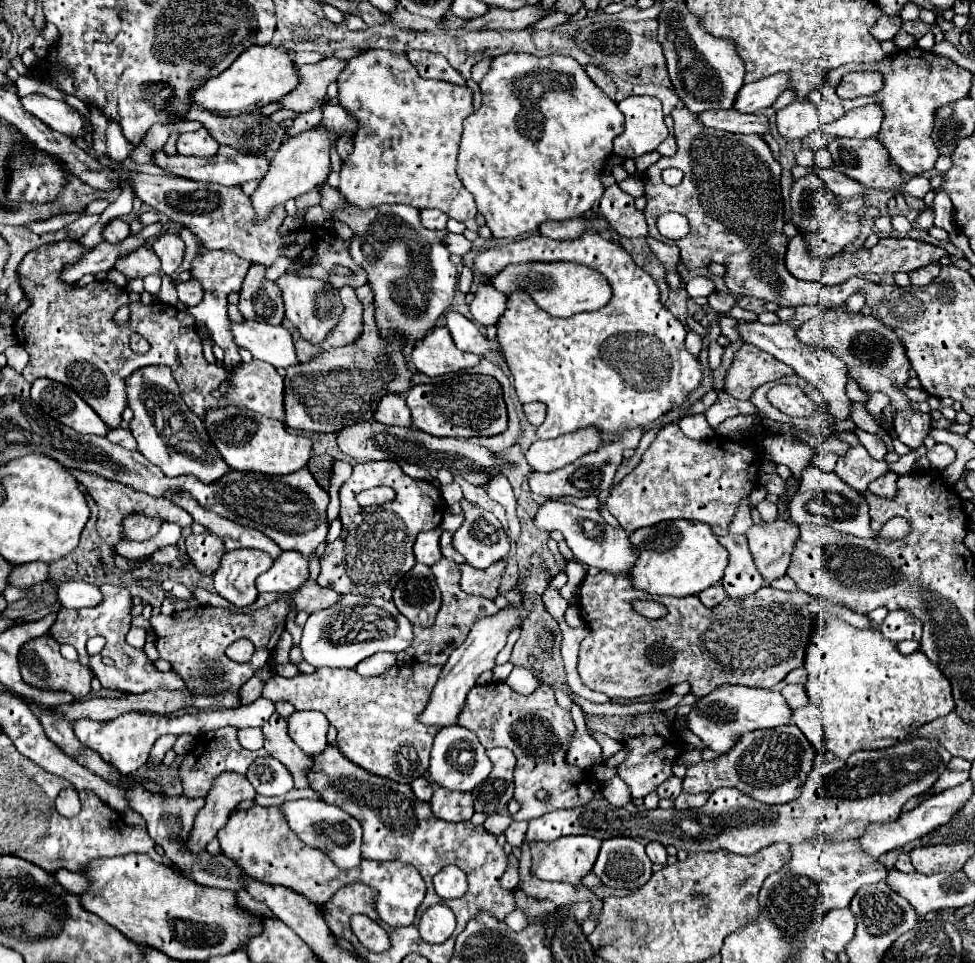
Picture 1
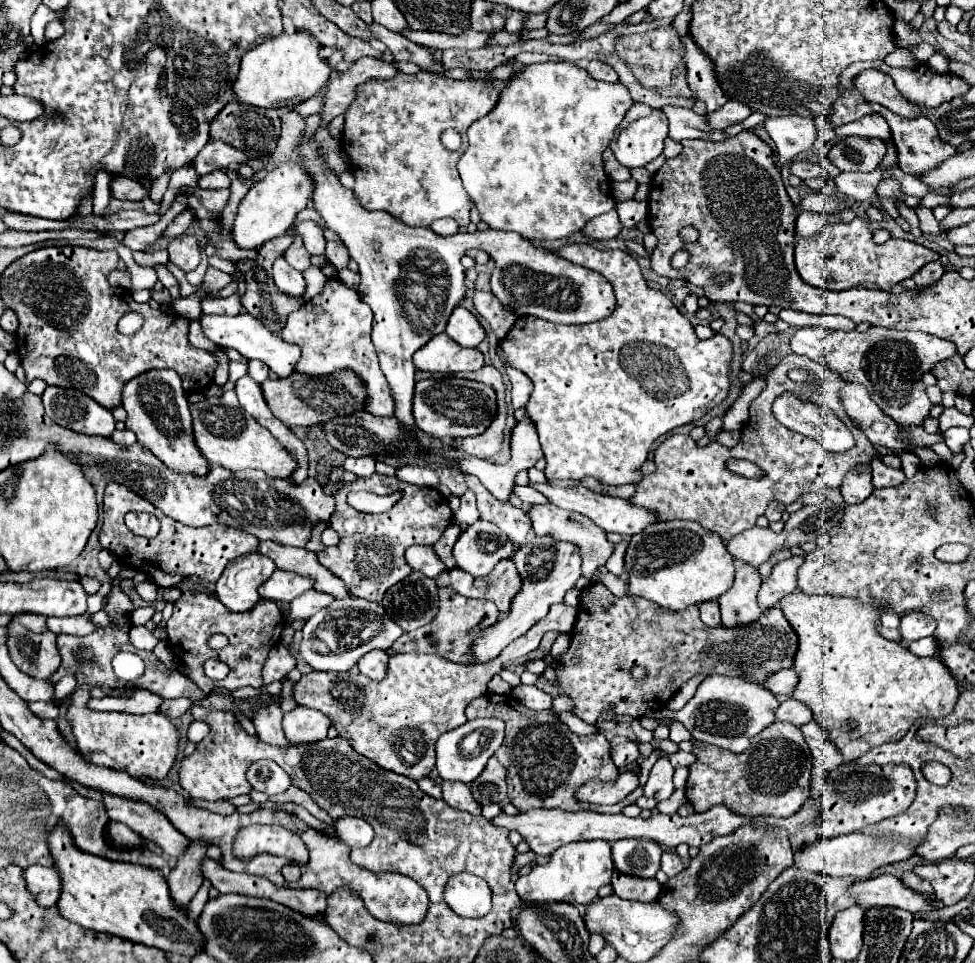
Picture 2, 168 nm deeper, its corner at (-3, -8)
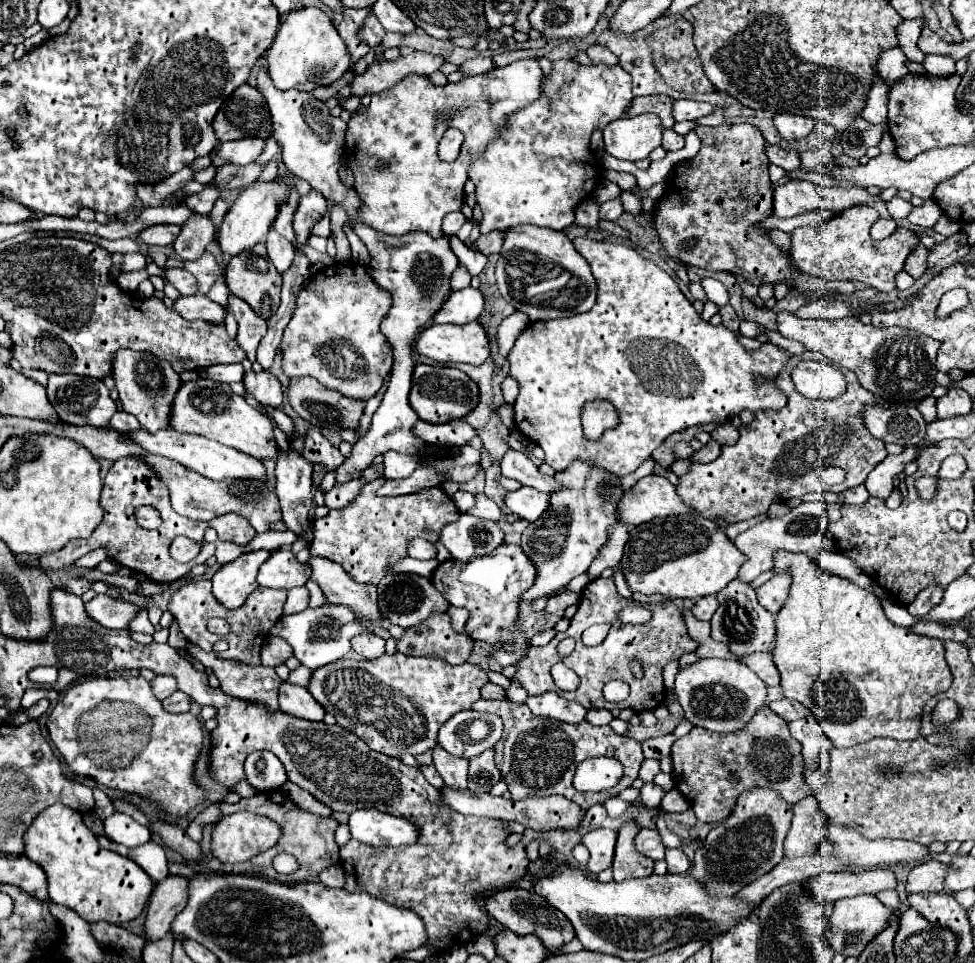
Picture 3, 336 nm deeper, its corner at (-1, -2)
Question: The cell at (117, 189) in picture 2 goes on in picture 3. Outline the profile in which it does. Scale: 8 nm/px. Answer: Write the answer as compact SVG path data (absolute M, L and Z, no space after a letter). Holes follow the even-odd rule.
M186 166L184 170L172 174L172 178L166 178L166 180L162 180L158 184L140 184L138 190L136 190L136 194L142 200L142 204L162 206L168 196L174 196L176 192L182 190L184 184L192 182L194 174L196 174L196 170L190 168L190 166Z

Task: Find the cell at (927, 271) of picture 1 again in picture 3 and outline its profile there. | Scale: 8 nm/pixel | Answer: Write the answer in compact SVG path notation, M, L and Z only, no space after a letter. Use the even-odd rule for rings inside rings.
M916 246L916 248L910 252L910 256L908 256L906 264L904 264L904 270L906 270L912 278L922 278L924 272L926 272L926 256L928 256L928 248Z

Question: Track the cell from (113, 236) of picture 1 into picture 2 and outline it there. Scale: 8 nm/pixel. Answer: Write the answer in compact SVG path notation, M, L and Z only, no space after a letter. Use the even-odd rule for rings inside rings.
M162 216L156 224L146 226L146 228L134 228L128 230L126 234L122 234L122 244L128 246L130 250L148 250L166 230L166 226L170 224L170 220L166 216Z

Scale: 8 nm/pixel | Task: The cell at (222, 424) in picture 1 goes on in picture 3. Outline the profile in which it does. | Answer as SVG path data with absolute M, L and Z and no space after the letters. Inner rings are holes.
M198 378L194 382L182 382L182 386L176 392L176 398L172 402L168 424L174 430L206 436L210 440L236 448L258 460L272 458L278 450L268 416L264 412L248 406L248 402L242 396L232 394L228 388L224 388L218 382L208 380L208 378Z

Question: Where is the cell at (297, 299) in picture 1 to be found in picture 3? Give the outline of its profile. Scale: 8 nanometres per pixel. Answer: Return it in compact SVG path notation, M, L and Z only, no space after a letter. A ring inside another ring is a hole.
M274 226L270 228L268 238L266 238L266 250L268 250L268 256L270 256L272 264L276 266L276 270L280 274L286 272L294 260L294 246L284 236L280 236Z

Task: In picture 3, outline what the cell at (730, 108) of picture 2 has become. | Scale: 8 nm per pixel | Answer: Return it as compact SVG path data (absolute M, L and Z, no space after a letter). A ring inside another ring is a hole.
M674 100L672 104L672 116L676 122L682 120L698 120L712 112L712 104L708 102L696 102L696 100Z

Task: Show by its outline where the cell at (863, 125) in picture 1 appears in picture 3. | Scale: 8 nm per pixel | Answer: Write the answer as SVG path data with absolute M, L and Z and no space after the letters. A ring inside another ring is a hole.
M876 78L876 84L868 94L868 102L866 102L866 110L862 112L862 118L872 124L886 122L886 110L888 110L886 106L888 106L888 86L884 84L882 78Z

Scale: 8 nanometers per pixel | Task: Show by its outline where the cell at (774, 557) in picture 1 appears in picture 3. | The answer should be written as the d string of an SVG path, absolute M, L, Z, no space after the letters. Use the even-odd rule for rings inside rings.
M776 574L756 590L758 602L772 614L780 612L780 608L784 606L786 598L788 598L788 592L790 592L788 574Z

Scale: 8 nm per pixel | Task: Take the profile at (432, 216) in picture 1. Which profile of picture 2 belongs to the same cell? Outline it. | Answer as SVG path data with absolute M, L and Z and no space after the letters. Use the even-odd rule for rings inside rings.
M450 218L436 220L436 222L432 222L430 228L432 228L436 234L440 234L440 236L450 236L450 234L456 234L456 232L458 232L458 224L456 224L454 220L450 220Z

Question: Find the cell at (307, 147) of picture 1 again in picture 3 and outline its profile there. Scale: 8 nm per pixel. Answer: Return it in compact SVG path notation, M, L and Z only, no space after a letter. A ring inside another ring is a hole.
M254 182L246 188L238 200L230 206L230 210L226 212L222 226L218 230L218 246L222 250L222 254L226 254L228 258L250 250L254 244L262 242L272 226L272 222L276 220L278 214L278 204L284 202L288 198L288 188L282 182Z

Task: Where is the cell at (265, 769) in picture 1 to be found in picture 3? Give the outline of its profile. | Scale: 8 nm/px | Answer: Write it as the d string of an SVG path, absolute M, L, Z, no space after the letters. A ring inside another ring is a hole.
M252 752L246 762L246 780L258 790L258 792L270 792L276 788L282 788L282 784L288 780L286 770L282 762L272 752Z

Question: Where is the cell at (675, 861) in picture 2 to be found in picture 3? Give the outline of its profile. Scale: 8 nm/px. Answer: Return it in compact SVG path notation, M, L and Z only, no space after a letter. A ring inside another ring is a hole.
M666 850L666 862L668 862L668 872L670 874L686 874L692 866L688 856L682 850Z

